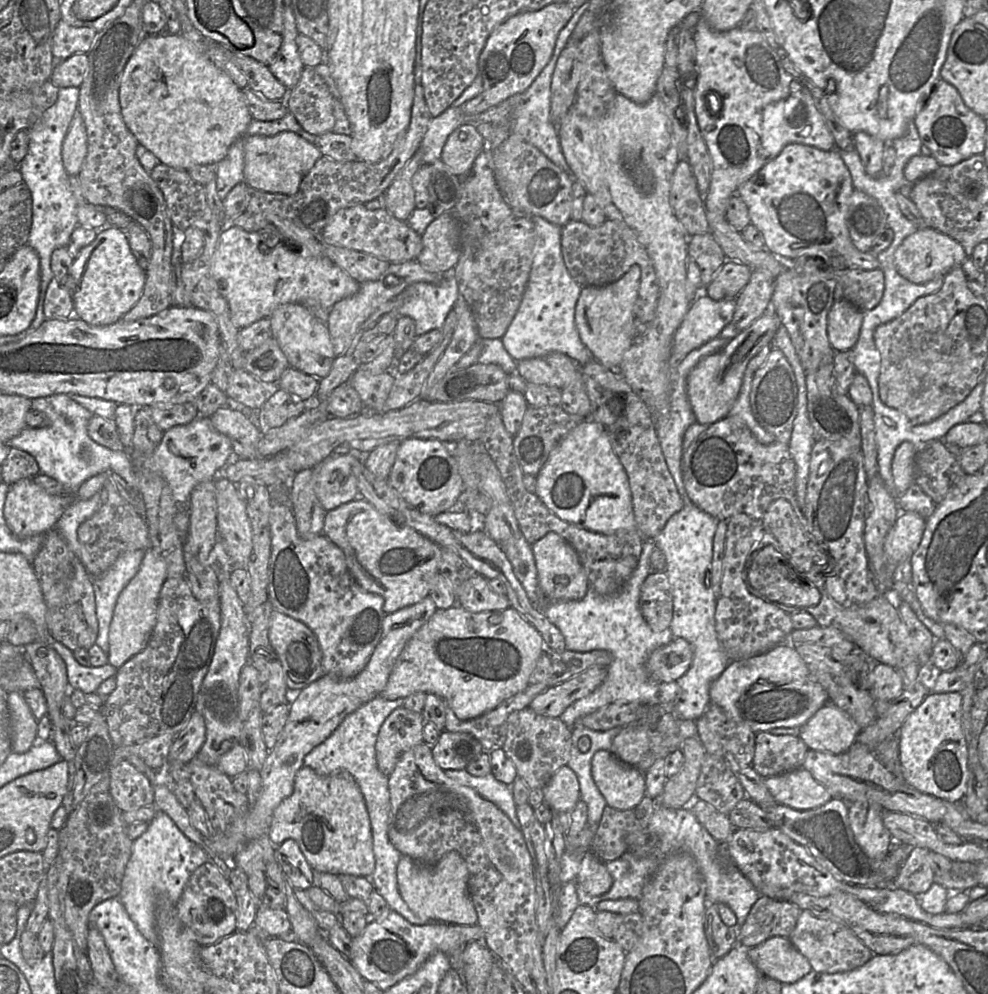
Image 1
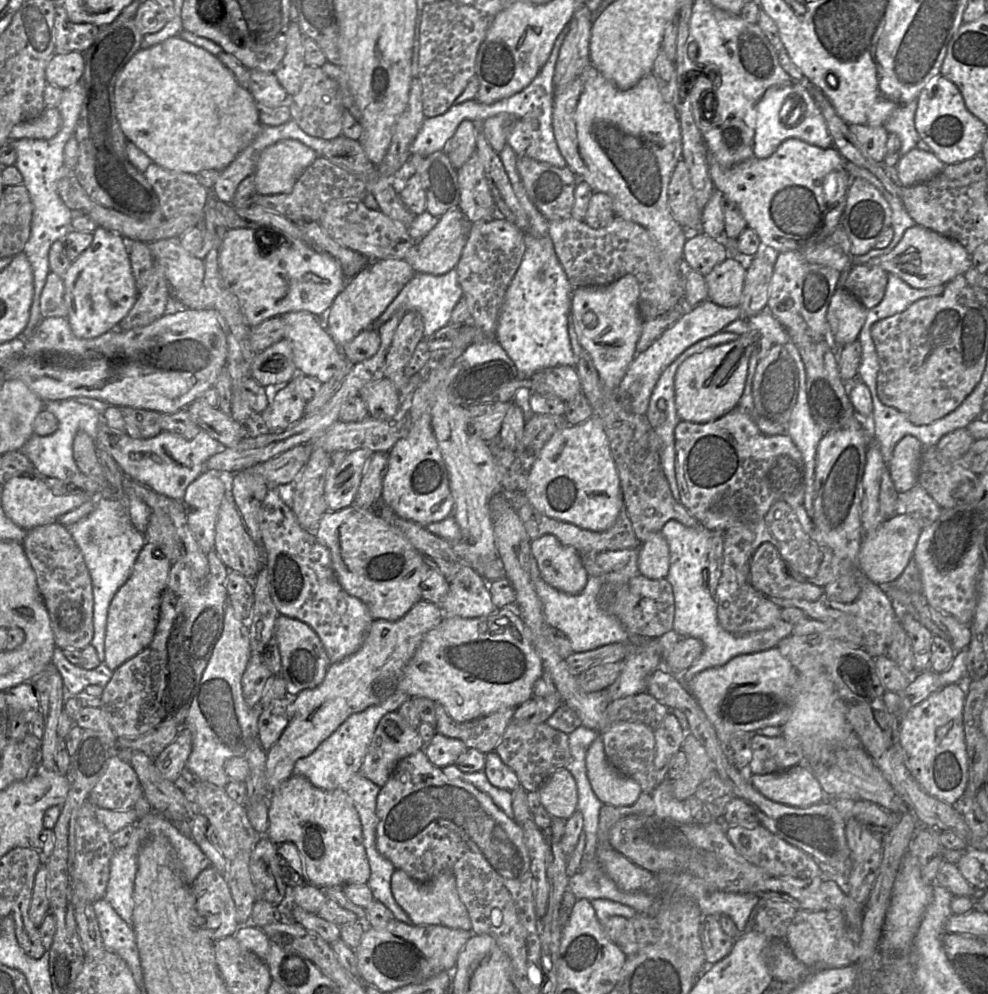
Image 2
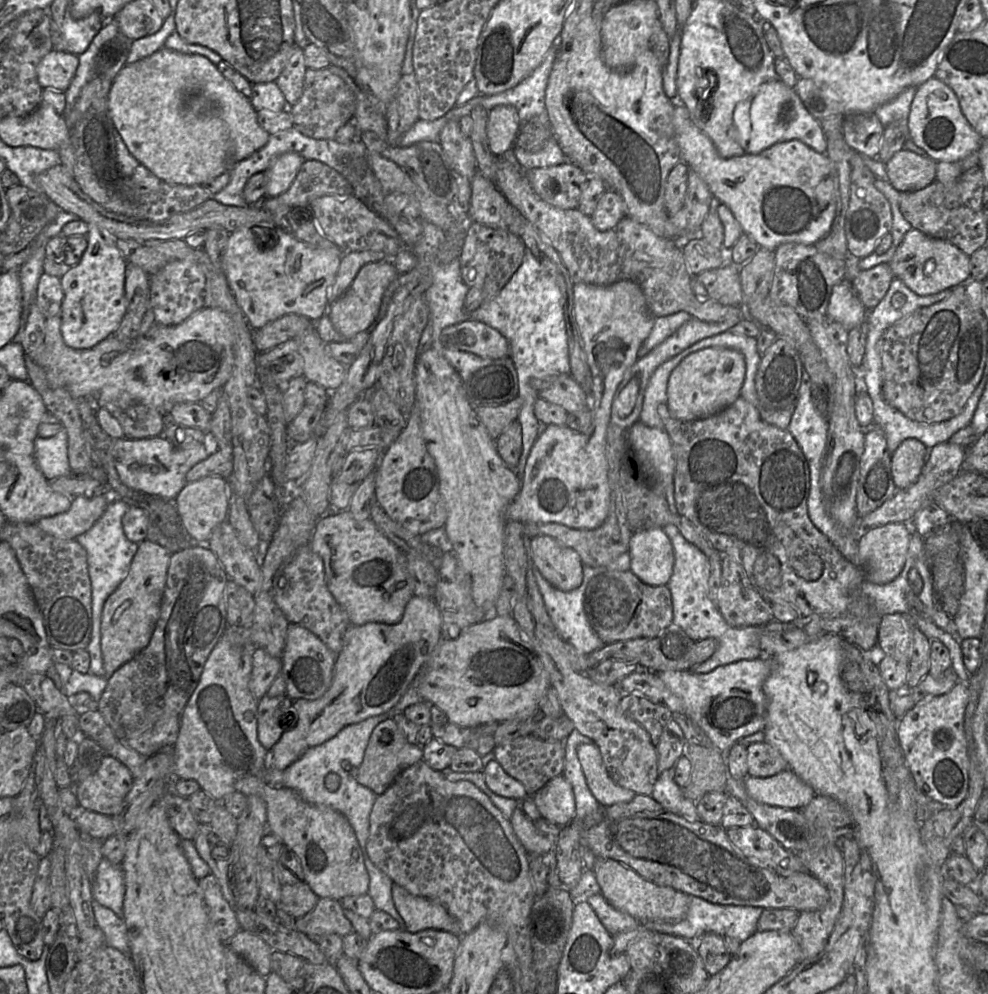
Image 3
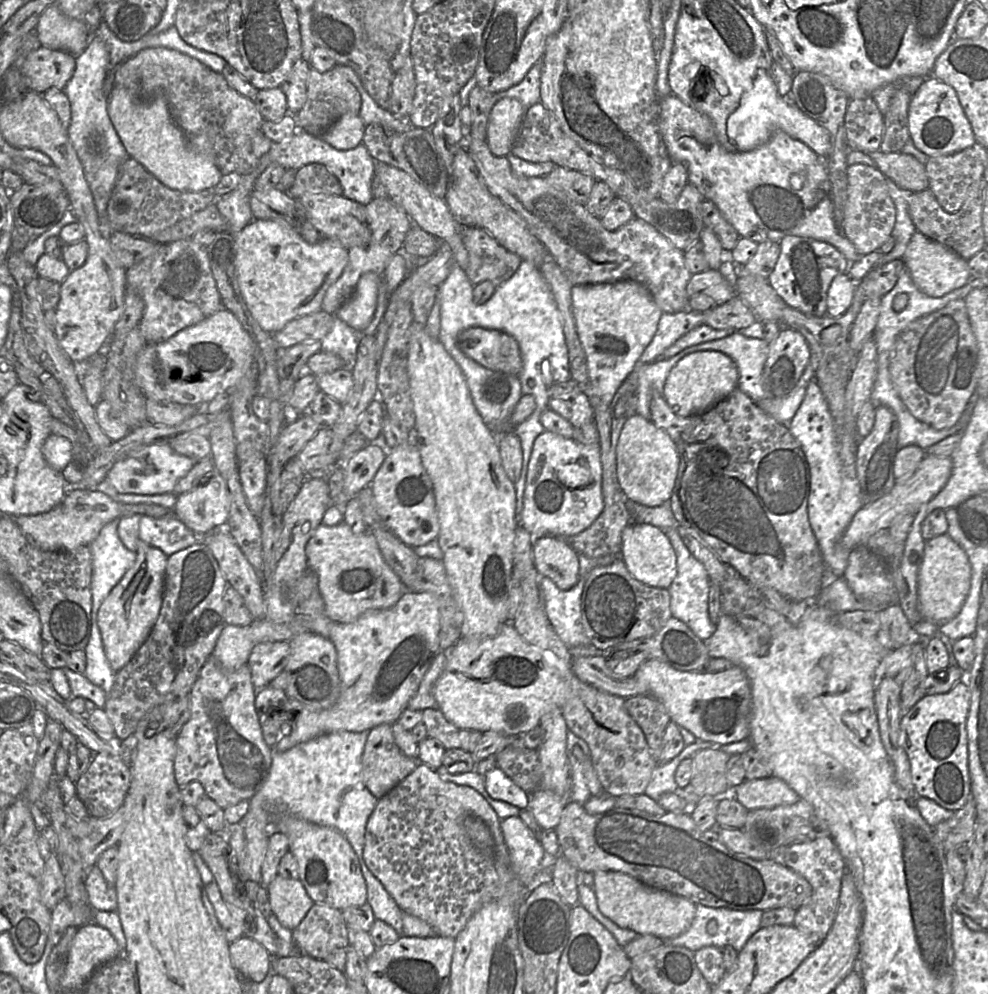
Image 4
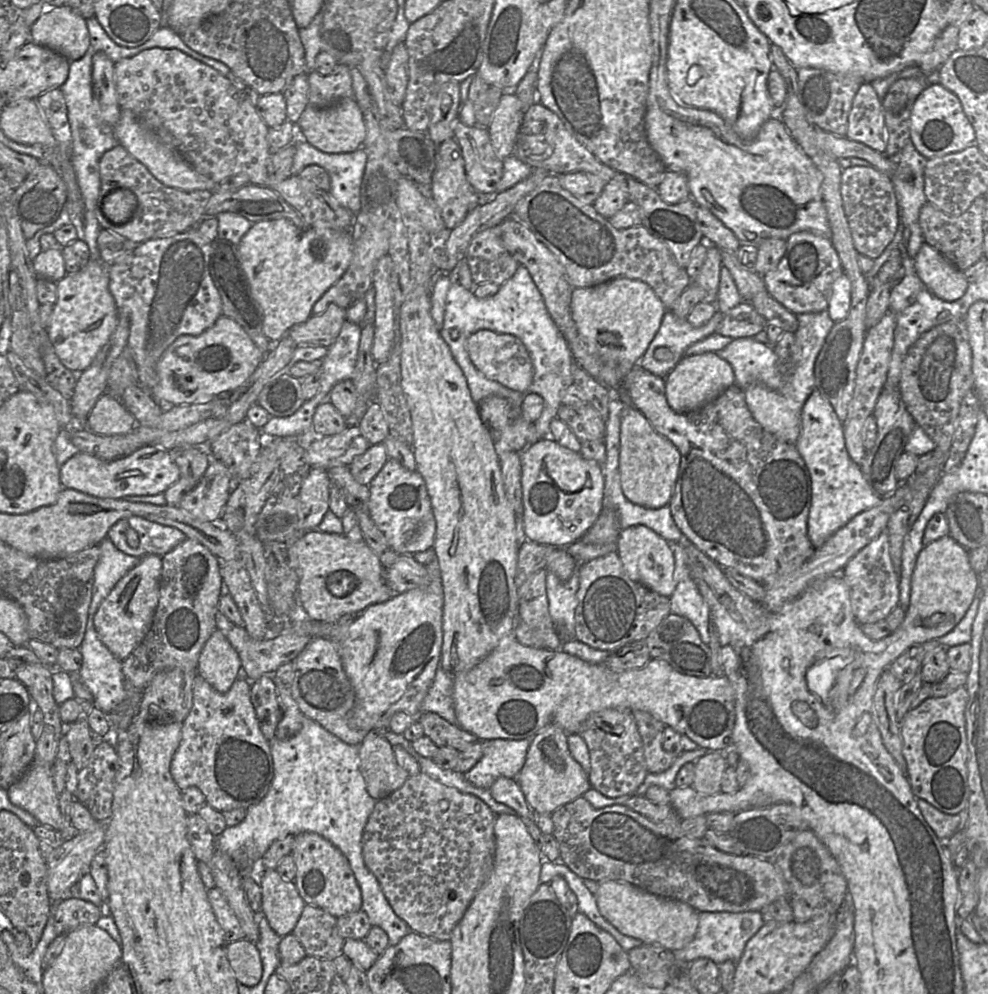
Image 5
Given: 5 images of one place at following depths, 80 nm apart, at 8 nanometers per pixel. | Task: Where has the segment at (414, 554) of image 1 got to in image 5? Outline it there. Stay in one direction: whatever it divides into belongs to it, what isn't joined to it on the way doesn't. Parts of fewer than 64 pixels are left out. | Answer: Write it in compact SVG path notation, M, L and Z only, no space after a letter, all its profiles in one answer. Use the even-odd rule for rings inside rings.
M313 529L289 545L286 555L289 566L297 573L297 596L309 619L336 622L344 615L358 615L368 606L385 602L395 594L400 594L394 593L386 584L383 577L384 567L365 541L353 542L343 534Z

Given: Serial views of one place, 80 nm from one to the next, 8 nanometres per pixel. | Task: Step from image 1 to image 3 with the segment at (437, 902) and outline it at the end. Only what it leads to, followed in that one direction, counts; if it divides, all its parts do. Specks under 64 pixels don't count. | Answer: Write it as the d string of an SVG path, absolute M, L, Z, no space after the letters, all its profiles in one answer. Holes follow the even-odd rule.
M392 884L394 905L404 920L404 929L417 933L425 929L435 929L461 936L457 921L446 908L430 899L410 894L402 886Z

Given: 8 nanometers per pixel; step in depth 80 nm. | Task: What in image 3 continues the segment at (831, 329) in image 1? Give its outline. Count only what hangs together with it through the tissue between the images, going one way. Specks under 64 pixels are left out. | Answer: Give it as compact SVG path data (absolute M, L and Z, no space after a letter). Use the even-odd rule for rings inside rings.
M843 279L833 287L827 317L850 331L866 320L867 312L868 310L853 289L851 281Z

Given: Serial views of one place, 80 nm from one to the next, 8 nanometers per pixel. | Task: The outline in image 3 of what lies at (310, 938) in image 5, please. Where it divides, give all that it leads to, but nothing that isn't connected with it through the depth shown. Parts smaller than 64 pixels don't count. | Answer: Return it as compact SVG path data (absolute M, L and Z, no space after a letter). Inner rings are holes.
M331 898L319 899L308 914L294 920L293 927L310 938L330 933L343 938L353 931L351 922L343 913L341 902Z

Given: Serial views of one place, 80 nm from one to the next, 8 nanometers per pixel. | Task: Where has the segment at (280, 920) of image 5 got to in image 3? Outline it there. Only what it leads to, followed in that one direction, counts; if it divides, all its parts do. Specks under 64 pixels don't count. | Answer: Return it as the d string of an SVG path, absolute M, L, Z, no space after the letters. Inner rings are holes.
M305 882L284 884L281 887L281 898L277 908L296 920L308 914L319 899Z

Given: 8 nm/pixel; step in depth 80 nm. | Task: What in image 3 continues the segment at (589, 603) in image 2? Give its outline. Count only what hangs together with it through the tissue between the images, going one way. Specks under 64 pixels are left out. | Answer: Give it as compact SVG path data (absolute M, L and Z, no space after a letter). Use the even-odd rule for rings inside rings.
M629 553L620 555L617 559L615 559L607 566L592 567L584 565L583 581L581 585L572 591L562 591L551 585L534 565L534 575L536 577L539 590L542 594L545 607L554 626L561 635L562 639L570 643L579 653L590 654L591 652L604 647L605 645L605 643L597 636L597 634L592 629L584 610L584 595L588 583L596 575L605 573L607 571L627 571L630 570L630 566L631 558Z

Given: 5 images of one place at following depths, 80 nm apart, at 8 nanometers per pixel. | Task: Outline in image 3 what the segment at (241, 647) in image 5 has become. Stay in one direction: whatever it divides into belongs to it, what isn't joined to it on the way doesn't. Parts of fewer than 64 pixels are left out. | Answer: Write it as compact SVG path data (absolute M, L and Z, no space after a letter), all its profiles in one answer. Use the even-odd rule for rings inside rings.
M256 647L252 653L252 670L249 689L258 700L265 696L270 685L281 672L282 659L273 657L263 648Z

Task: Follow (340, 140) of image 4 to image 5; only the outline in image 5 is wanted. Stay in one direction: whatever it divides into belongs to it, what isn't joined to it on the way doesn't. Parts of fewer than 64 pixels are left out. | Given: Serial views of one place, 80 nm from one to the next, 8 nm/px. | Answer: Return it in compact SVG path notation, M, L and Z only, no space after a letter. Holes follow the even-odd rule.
M355 98L341 99L324 109L308 105L296 124L302 138L325 153L354 152L363 146L366 139L364 116Z

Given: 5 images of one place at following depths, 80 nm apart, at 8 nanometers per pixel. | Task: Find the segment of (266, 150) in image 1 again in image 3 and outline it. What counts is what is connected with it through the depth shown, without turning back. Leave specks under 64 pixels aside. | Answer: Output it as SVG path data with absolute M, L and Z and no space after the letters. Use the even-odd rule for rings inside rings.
M296 152L279 155L266 172L265 197L276 197L292 184L301 165L306 160Z

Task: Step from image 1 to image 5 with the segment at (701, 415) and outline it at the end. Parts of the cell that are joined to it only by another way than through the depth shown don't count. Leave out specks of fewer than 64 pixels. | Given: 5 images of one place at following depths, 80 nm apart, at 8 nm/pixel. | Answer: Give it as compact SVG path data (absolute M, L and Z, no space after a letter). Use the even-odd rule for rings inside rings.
M714 352L684 355L664 379L669 406L678 413L699 409L712 402L735 383L731 365Z

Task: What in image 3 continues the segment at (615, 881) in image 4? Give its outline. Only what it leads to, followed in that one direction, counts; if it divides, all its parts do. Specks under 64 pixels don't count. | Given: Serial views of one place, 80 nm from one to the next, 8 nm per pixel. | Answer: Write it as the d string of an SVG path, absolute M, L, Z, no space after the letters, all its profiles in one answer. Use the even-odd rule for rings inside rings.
M596 857L592 870L600 886L600 894L607 902L638 921L680 921L687 915L689 895L650 882L616 860Z

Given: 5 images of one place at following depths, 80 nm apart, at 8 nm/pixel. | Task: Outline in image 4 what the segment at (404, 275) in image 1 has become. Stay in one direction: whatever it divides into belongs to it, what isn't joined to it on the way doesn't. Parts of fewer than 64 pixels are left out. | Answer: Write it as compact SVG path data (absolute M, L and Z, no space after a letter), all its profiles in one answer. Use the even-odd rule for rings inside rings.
M364 273L352 296L335 312L335 316L358 331L364 331L372 321L378 300L382 275Z

